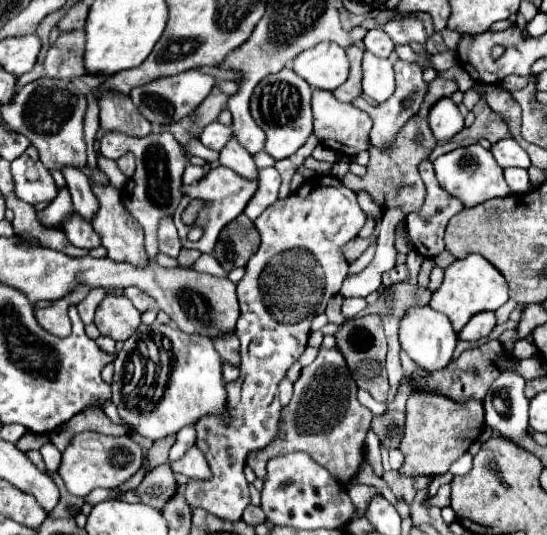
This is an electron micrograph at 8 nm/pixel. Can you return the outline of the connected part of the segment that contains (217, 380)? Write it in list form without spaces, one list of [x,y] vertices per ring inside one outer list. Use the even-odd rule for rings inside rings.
[[[142,323],[140,329],[124,341],[122,351],[116,353],[110,387],[112,403],[118,407],[122,421],[152,441],[178,433],[184,425],[196,423],[204,415],[226,413],[222,359],[214,349],[214,341],[202,335],[186,335],[172,325]]]

